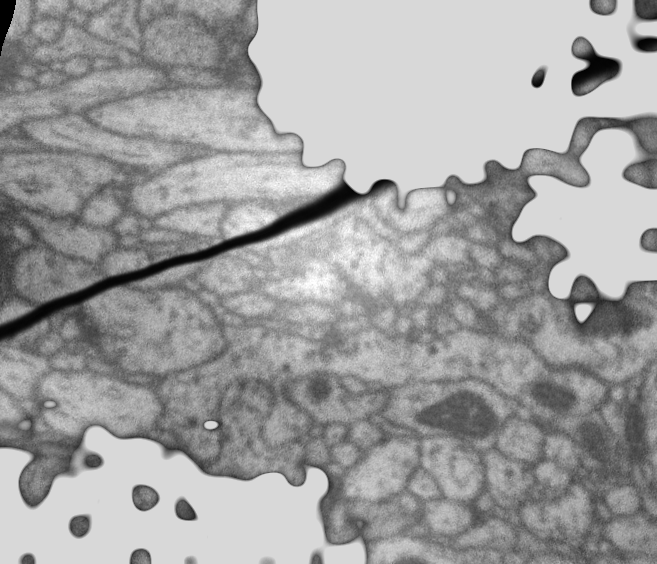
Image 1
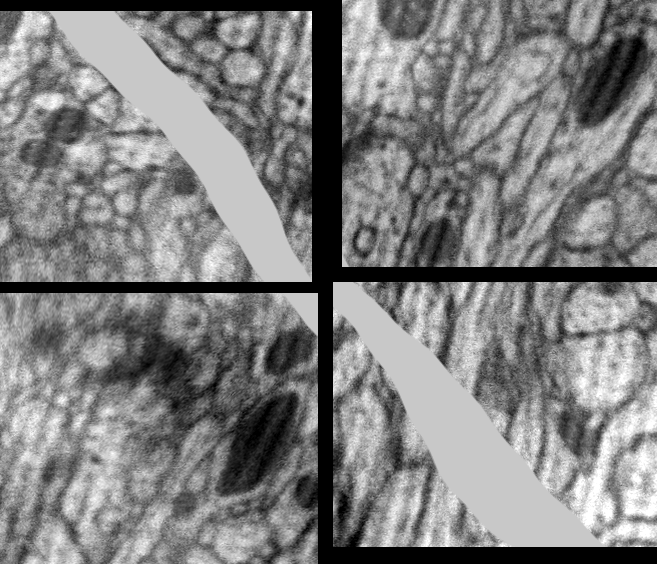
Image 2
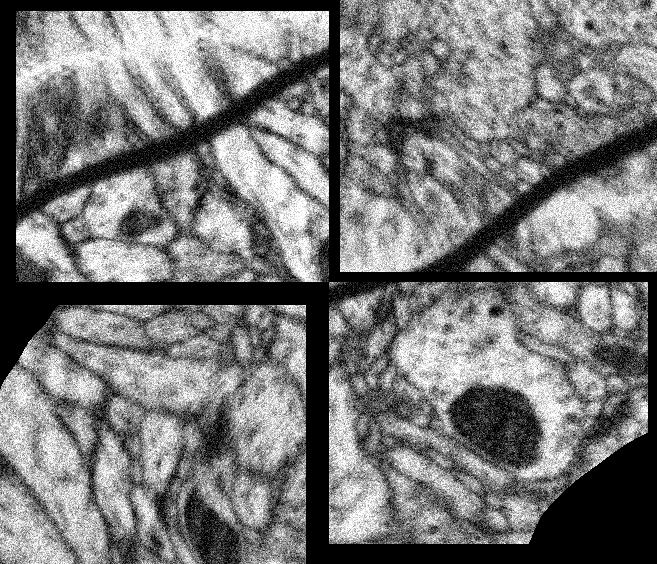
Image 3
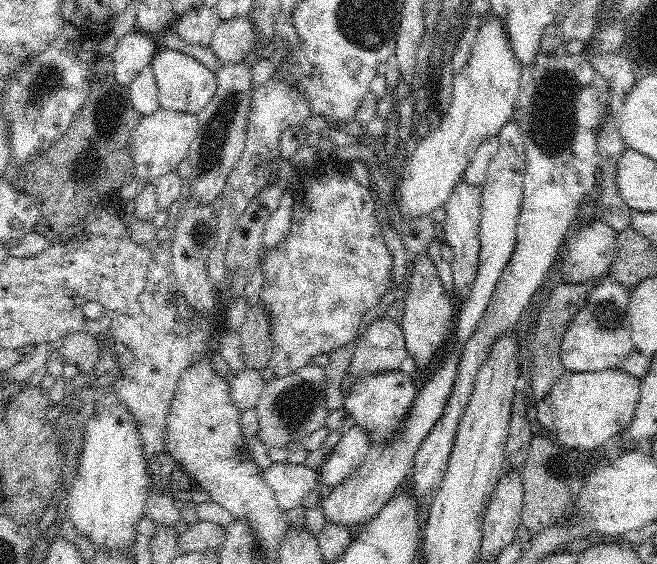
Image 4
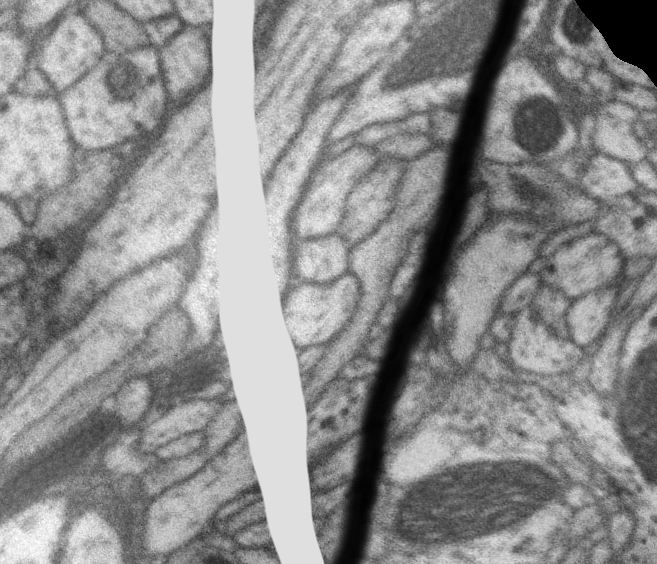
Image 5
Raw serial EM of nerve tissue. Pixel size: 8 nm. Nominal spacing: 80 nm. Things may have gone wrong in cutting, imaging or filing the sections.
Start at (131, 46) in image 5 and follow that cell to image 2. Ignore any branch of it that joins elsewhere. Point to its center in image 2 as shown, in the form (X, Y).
(637, 220)

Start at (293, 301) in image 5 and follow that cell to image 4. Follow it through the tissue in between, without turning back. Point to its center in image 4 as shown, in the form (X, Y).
(379, 400)

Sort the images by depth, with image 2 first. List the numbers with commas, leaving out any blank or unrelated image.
2, 3, 4, 1, 5

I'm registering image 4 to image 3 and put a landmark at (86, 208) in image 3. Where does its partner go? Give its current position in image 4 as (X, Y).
(612, 365)

